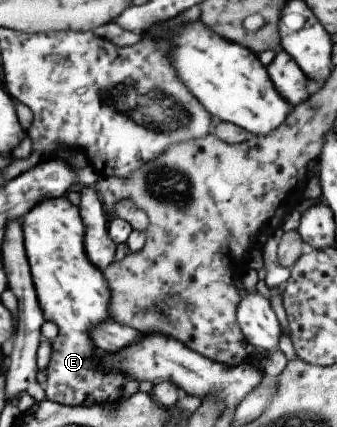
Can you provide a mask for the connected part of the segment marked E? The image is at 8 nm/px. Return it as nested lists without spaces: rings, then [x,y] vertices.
[[[67,195],[53,199],[44,199],[33,206],[22,219],[24,248],[30,265],[30,274],[35,286],[37,299],[46,321],[53,321],[59,328],[59,334],[52,340],[51,359],[45,367],[47,372],[47,400],[63,405],[81,405],[91,403],[113,403],[124,396],[127,377],[121,371],[105,371],[99,359],[100,352],[89,335],[93,326],[111,318],[108,310],[110,289],[103,275],[87,259],[84,246],[85,228],[80,209],[73,205]]]

